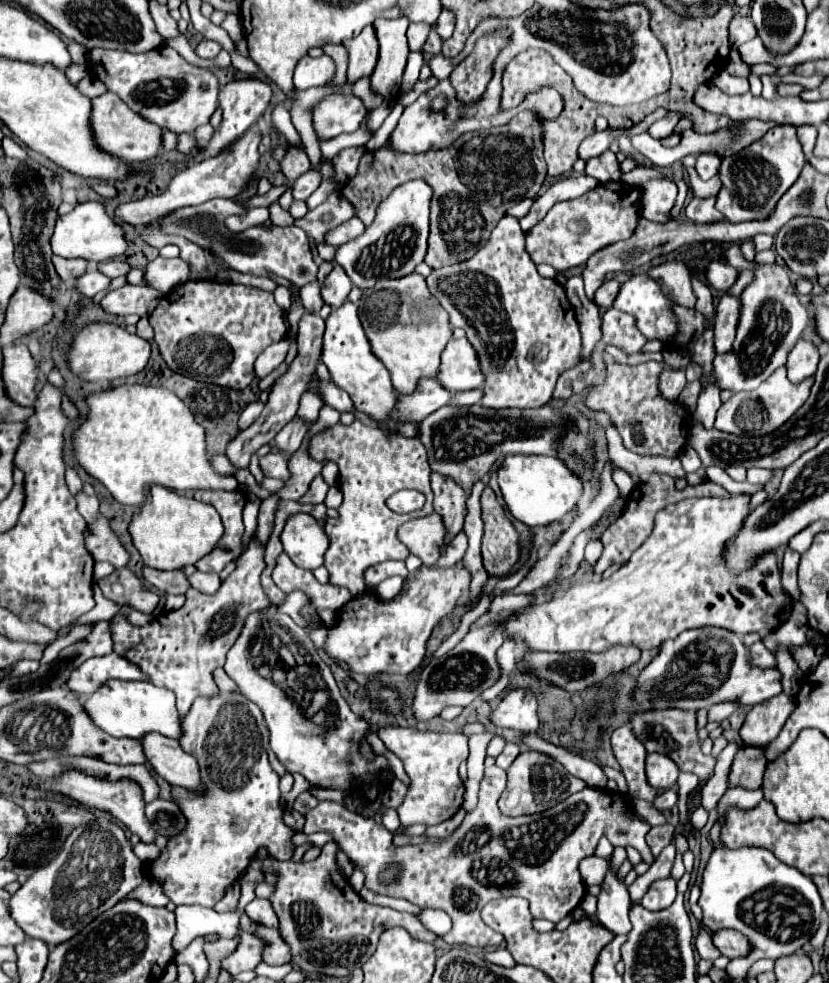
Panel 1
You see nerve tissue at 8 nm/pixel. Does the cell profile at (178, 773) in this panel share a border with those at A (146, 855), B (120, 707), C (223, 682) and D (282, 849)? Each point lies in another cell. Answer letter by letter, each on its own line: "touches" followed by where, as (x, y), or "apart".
A: apart
B: touches (159, 734)
C: apart
D: touches (197, 765)

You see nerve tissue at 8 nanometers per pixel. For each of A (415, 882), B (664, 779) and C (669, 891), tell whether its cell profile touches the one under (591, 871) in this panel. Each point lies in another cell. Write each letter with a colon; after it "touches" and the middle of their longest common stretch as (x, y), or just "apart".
A: touches (579, 870)
B: apart
C: apart

